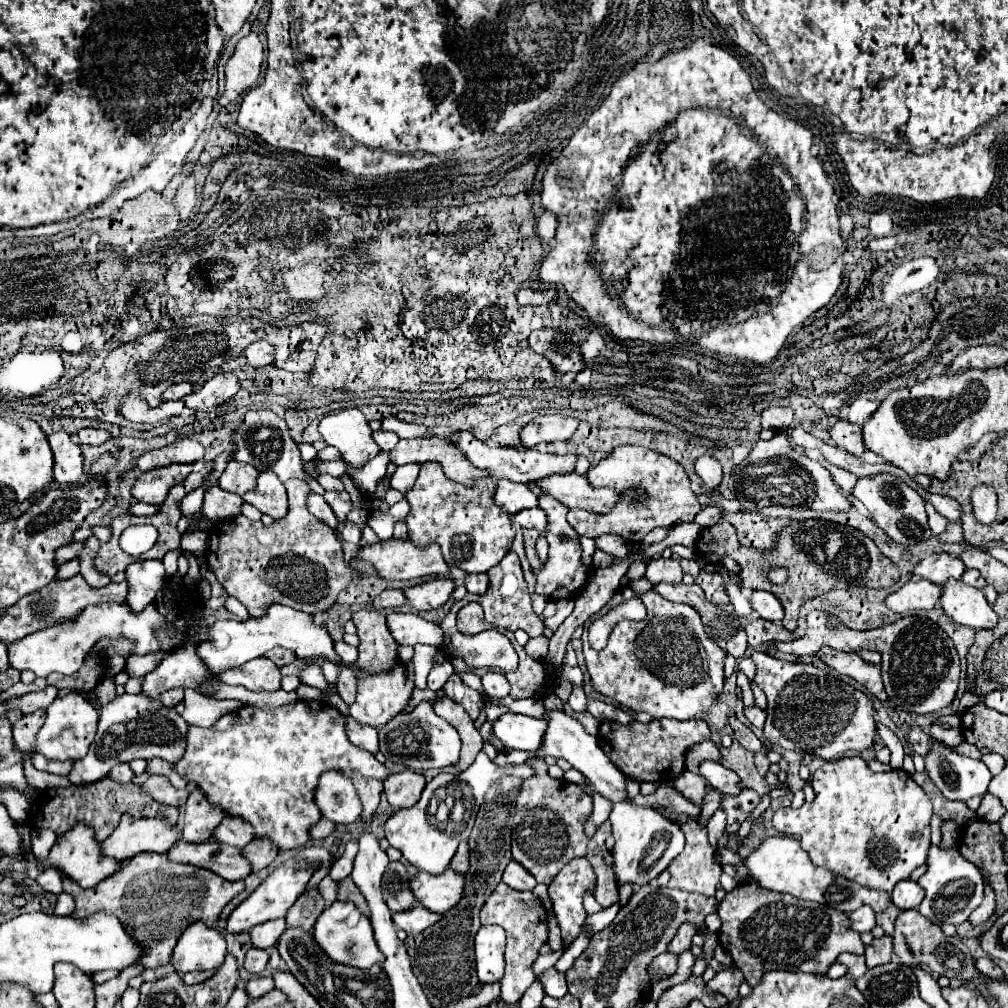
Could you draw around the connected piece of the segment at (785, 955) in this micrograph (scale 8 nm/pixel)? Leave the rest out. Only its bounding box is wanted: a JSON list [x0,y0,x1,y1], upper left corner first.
[718,883,864,987]

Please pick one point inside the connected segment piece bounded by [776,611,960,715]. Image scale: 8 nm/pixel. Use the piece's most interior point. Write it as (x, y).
(925, 677)

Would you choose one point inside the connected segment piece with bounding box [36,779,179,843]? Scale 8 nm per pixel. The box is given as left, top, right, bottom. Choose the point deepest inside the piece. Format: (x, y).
(100, 806)

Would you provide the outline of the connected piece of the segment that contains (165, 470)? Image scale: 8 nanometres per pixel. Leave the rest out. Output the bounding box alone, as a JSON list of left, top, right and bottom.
[132,463,192,505]

